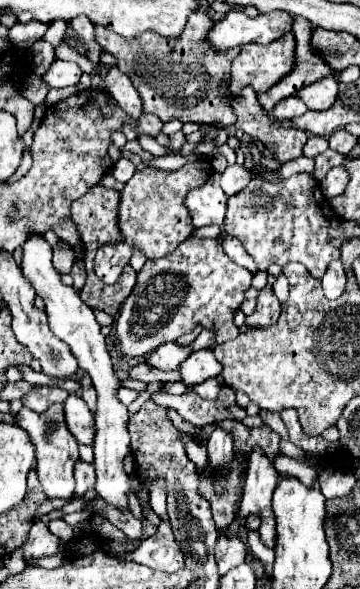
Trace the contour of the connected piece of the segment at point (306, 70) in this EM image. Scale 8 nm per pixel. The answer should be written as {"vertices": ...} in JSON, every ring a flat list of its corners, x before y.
{"vertices":[[294,16,292,32,296,36,294,72,290,72,290,76,282,78,278,84,268,88,266,92,258,94,258,102,262,104,264,112,268,112,268,116,272,116,272,108,282,98,294,96,304,86,324,80,328,76,334,76,334,72,330,72,330,68,326,68,326,64,322,64,322,56,318,56,318,52,314,52,314,48,310,48,310,32,314,32,314,26,308,20]]}

